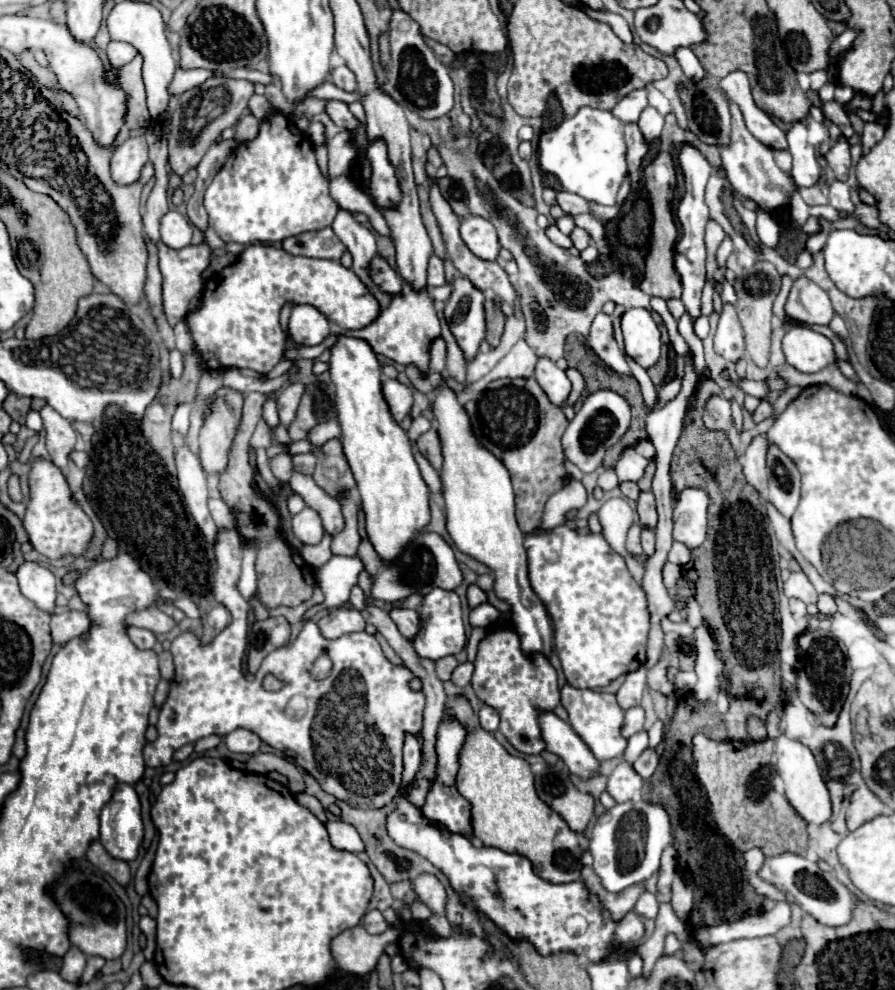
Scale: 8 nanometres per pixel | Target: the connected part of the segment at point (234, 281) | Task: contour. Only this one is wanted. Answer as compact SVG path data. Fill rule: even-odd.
M252 244L234 264L206 282L202 308L186 316L202 366L214 370L218 362L222 368L270 372L282 360L286 346L280 334L280 310L286 302L312 304L346 330L360 330L380 316L380 304L370 288L340 262L292 256L282 248Z

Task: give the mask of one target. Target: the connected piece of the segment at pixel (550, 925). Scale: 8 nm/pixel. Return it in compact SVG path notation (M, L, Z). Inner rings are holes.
M408 734L404 742L404 772L398 792L396 808L386 816L386 830L390 838L408 848L426 860L430 860L436 868L440 868L452 882L454 890L462 896L466 904L472 904L476 910L484 912L498 928L502 928L514 940L528 940L536 946L540 954L550 954L558 950L574 952L582 960L604 960L606 954L618 950L620 944L640 938L644 926L640 924L636 914L628 914L620 924L616 924L610 914L600 906L598 898L586 890L582 882L570 884L552 884L534 874L528 858L520 854L508 854L498 848L474 846L474 842L464 834L452 834L442 824L428 820L420 808L416 808L404 790L412 784L414 774L420 764L420 744L416 736ZM570 916L582 916L584 929L568 930L566 922Z

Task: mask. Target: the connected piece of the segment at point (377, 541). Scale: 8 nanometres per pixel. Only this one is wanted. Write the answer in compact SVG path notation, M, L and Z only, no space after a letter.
M338 336L330 348L330 380L336 388L336 412L342 428L344 456L352 468L366 512L366 532L384 562L396 558L406 544L430 522L428 486L420 476L408 434L392 418L382 394L382 370L366 340Z

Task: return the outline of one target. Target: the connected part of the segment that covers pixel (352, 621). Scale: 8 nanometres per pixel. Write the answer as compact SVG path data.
M332 608L318 620L318 626L326 638L340 638L342 634L362 632L366 628L366 620L358 610Z

